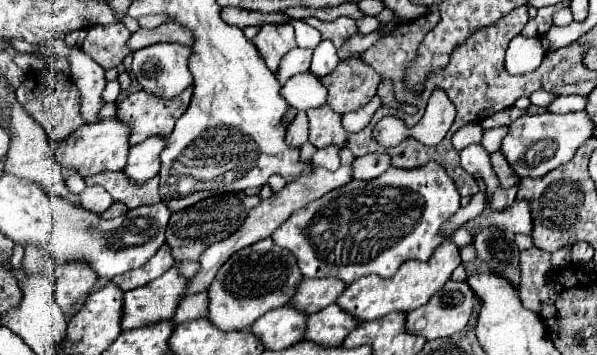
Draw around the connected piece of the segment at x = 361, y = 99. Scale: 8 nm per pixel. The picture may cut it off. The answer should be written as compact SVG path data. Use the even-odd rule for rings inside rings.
M353 56L349 60L341 60L339 68L321 78L321 82L329 90L327 104L337 114L347 114L371 102L381 78L371 66Z

